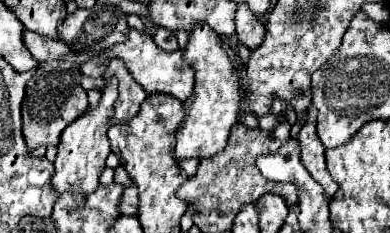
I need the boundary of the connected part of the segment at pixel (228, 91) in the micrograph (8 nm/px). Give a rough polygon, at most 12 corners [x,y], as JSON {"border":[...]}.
{"border":[[207,23],[183,59],[193,95],[177,127],[177,159],[227,145],[239,119],[239,59]]}

